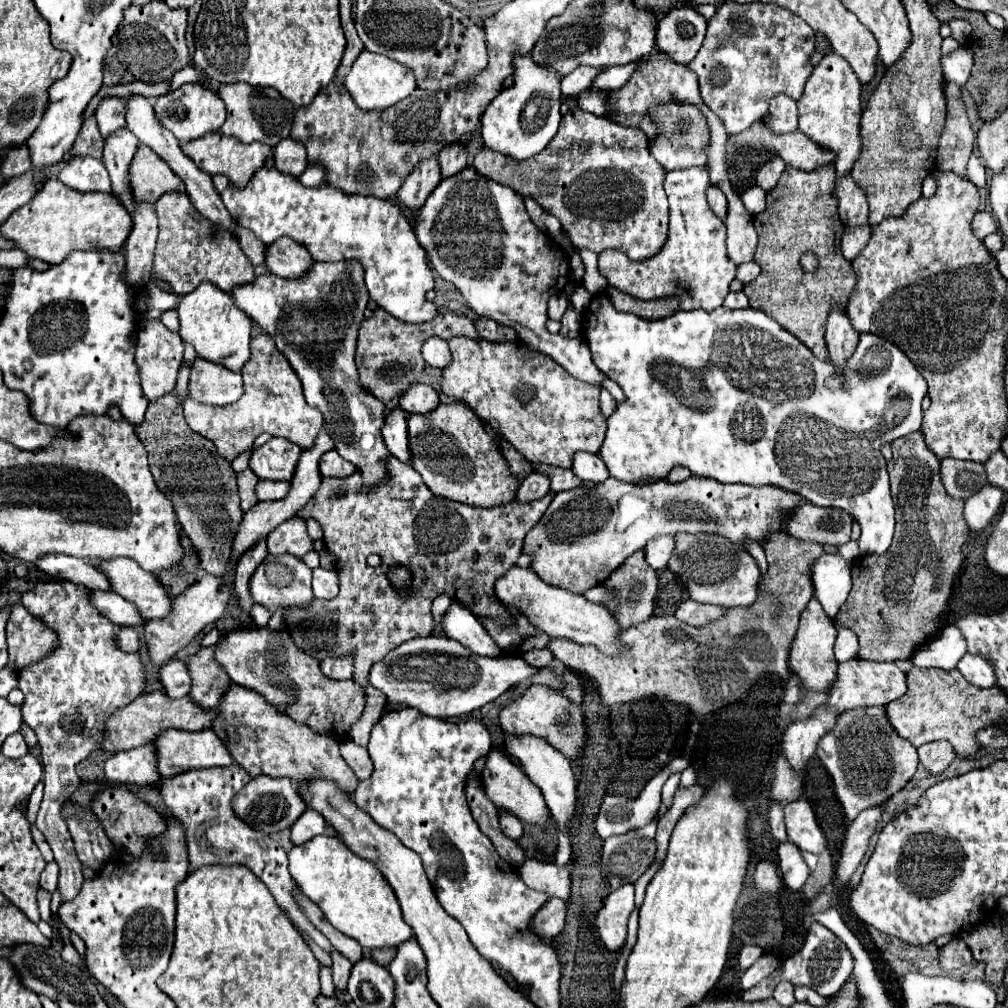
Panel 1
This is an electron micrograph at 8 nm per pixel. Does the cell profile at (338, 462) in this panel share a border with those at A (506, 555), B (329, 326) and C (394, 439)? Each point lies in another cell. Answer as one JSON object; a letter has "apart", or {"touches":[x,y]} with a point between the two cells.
{"A":{"touches":[339,478]},"B":{"touches":[345,459]},"C":"apart"}

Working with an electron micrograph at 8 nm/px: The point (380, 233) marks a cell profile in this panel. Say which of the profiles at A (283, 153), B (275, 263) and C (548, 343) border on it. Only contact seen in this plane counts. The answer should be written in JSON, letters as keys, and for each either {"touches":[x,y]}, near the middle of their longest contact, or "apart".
{"A":{"touches":[286,172]},"B":{"touches":[297,243]},"C":{"touches":[422,247]}}

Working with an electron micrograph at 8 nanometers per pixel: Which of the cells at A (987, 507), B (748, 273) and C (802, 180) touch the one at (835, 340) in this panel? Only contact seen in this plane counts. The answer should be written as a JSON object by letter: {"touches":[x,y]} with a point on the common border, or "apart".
{"A":"apart","B":"apart","C":{"touches":[825,327]}}

